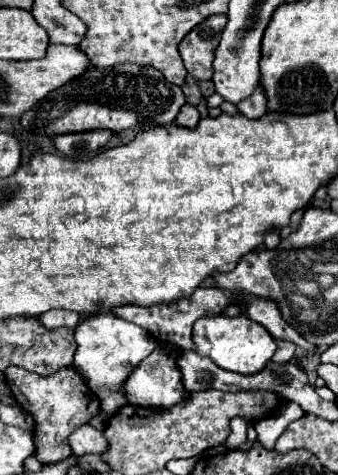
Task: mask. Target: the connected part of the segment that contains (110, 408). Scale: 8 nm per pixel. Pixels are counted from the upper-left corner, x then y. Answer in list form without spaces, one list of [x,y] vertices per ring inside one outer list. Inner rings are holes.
[[[111,311],[91,315],[83,323],[79,323],[75,327],[75,341],[79,345],[73,361],[75,369],[99,397],[101,409],[107,415],[115,415],[117,409],[127,405],[127,399],[121,397],[121,387],[125,385],[133,369],[157,347],[157,341],[153,341],[153,335],[149,335],[139,325],[121,319]]]

